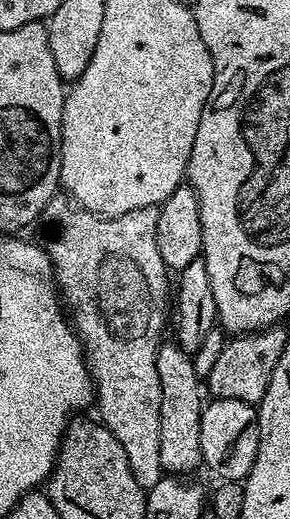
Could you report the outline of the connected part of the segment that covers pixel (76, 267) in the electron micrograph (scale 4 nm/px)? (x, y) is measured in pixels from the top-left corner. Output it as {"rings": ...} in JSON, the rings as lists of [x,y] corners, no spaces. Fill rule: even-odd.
{"rings":[[[52,202],[49,208],[49,216],[55,223],[59,223],[59,235],[52,237],[48,243],[45,243],[45,250],[51,257],[51,267],[55,271],[55,286],[59,293],[62,306],[69,316],[69,322],[79,336],[80,343],[83,344],[83,357],[87,364],[87,370],[91,373],[91,382],[93,384],[93,399],[99,403],[99,415],[104,427],[108,427],[121,441],[121,449],[125,449],[125,457],[129,457],[129,469],[133,469],[133,481],[141,485],[144,489],[150,489],[157,485],[159,479],[165,475],[161,465],[161,381],[157,381],[157,353],[159,344],[164,342],[165,335],[163,330],[169,327],[169,283],[167,287],[167,275],[169,269],[161,261],[161,253],[157,253],[157,217],[159,216],[158,207],[142,207],[133,209],[124,215],[113,215],[104,217],[95,215],[91,211],[76,209],[70,202],[59,203]]]}

